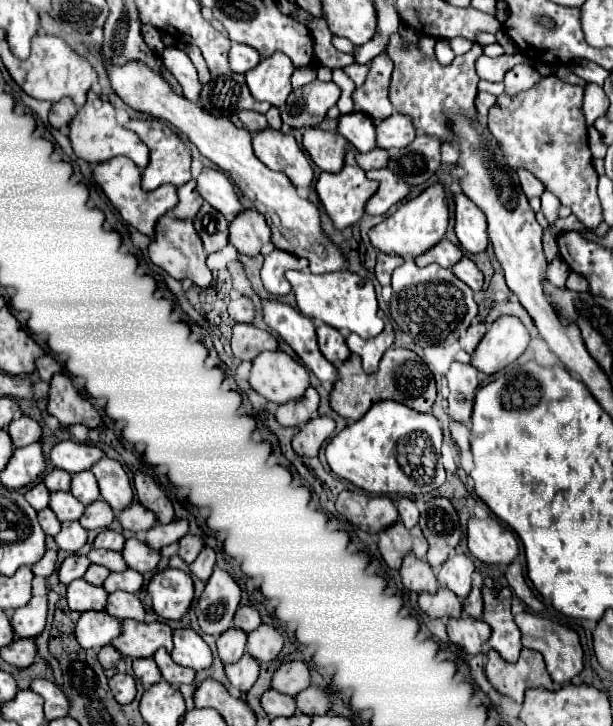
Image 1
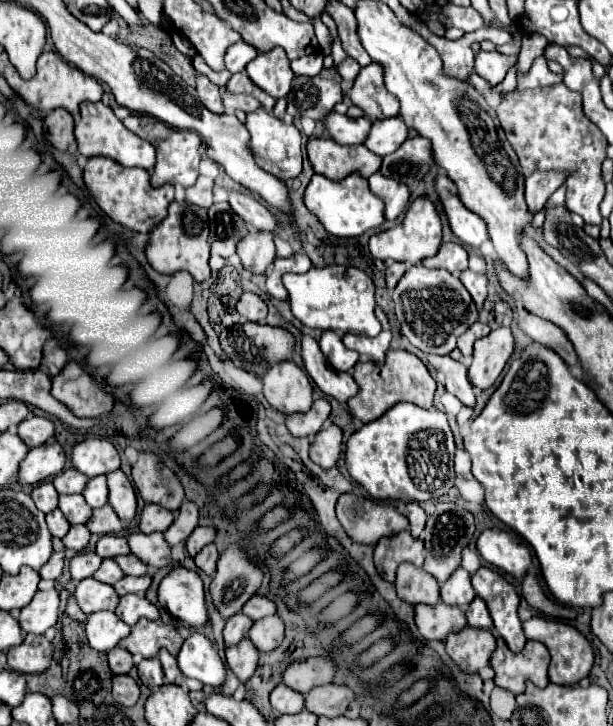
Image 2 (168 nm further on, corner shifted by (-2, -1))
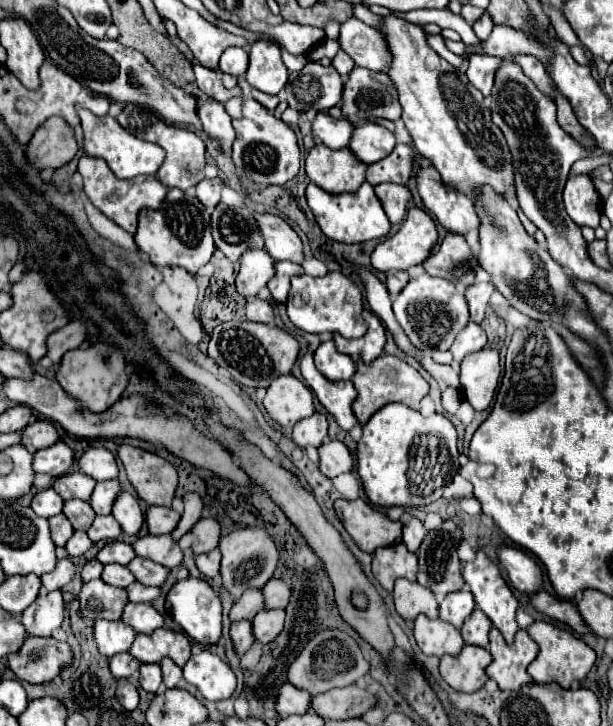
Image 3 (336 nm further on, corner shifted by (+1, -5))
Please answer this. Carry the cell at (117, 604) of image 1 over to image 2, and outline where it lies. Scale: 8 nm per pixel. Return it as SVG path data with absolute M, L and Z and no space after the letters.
M126 594L120 598L116 614L120 620L124 620L128 626L134 626L140 618L158 620L158 608L150 604L144 596L138 594Z

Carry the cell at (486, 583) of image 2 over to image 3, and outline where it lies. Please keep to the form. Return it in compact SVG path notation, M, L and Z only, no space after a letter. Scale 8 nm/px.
M475 552L475 560L463 564L463 580L467 582L471 594L475 596L477 608L481 608L485 612L485 616L493 622L495 628L499 628L499 632L503 634L505 642L511 644L511 638L515 636L515 632L519 630L517 622L515 622L515 610L517 610L517 598L513 596L511 588L507 586L507 582L503 580L497 564L485 554L485 552Z

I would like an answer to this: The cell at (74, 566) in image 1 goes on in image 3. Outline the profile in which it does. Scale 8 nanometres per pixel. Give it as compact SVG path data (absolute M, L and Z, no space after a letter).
M91 560L91 562L87 562L87 564L83 566L83 572L81 572L83 582L89 582L89 580L99 578L101 572L103 572L103 564L101 564L99 560Z

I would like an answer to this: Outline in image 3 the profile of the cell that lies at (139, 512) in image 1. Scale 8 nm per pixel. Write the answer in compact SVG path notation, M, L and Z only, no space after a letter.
M149 506L145 520L147 520L147 528L149 534L171 534L177 524L179 524L179 514L173 508L165 508L165 506Z

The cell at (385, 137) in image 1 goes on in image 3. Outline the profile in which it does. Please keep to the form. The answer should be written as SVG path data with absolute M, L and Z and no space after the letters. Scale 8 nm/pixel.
M367 122L353 130L349 148L361 162L373 164L391 154L395 148L395 136L385 126Z

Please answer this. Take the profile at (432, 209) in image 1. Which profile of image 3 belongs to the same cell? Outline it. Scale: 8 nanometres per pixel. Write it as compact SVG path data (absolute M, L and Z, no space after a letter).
M409 208L407 212L407 220L403 222L403 226L397 230L397 234L389 236L387 240L383 240L371 254L371 264L375 270L379 272L389 272L389 270L407 270L413 264L421 264L427 260L427 256L431 254L433 246L437 244L437 228L433 218L421 210L421 208Z

